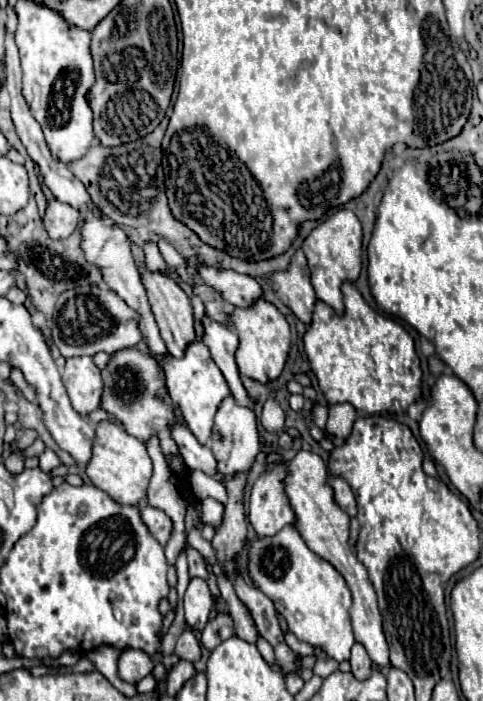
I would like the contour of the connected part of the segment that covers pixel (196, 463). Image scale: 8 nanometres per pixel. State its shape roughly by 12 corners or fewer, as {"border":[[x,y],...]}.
{"border":[[173,426],[173,438],[191,470],[201,470],[215,480],[221,474],[209,446],[197,442],[187,426]]}

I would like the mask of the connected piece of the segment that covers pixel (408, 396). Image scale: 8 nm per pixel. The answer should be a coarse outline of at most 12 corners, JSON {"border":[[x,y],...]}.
{"border":[[343,282],[305,354],[329,404],[365,414],[421,396],[413,338]]}

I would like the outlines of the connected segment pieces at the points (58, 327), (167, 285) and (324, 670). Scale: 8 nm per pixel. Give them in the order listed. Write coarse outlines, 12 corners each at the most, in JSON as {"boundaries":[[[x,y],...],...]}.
{"boundaries":[[[101,286],[59,296],[53,342],[65,358],[143,340],[139,312]],[[167,274],[141,278],[173,356],[195,340],[193,308]],[[317,660],[312,671],[326,678],[338,670],[337,661]]]}

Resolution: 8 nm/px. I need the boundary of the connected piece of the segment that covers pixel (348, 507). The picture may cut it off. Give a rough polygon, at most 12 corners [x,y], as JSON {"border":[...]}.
{"border":[[329,476],[337,504],[353,518],[357,504],[349,484],[339,476]]}

